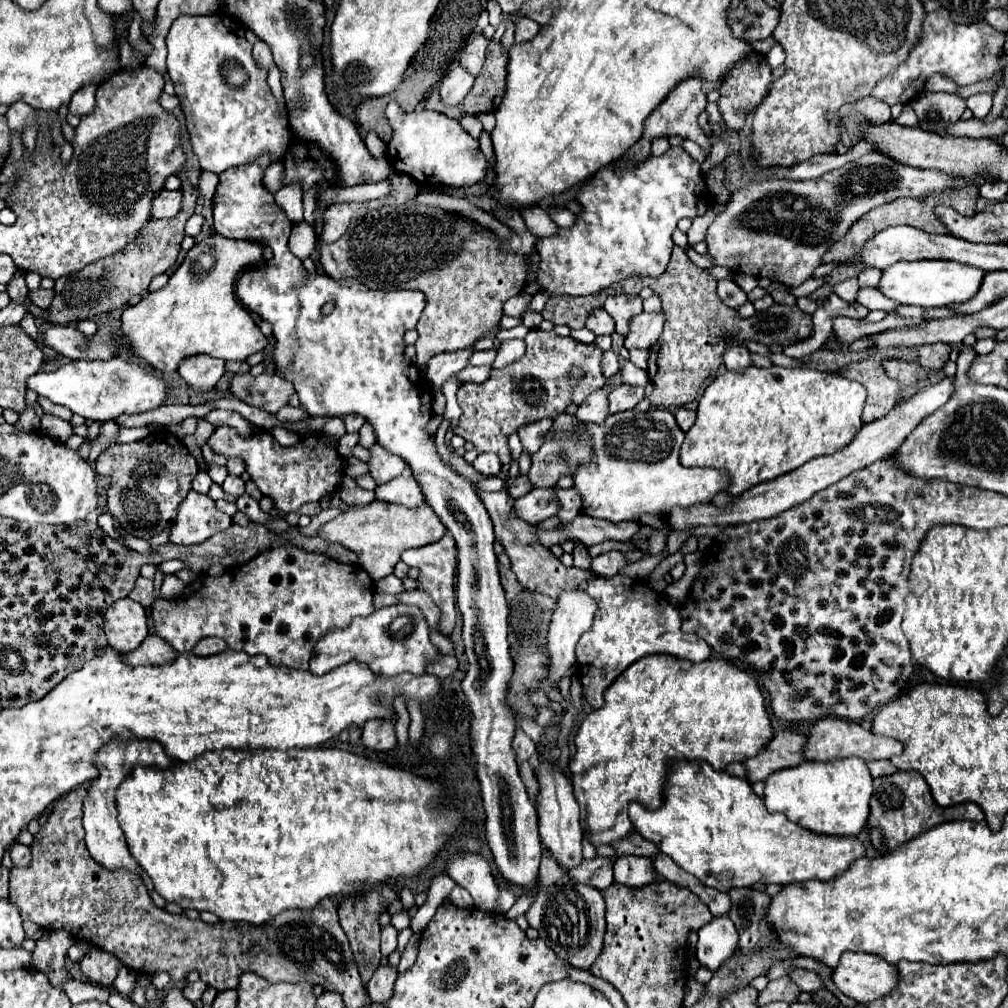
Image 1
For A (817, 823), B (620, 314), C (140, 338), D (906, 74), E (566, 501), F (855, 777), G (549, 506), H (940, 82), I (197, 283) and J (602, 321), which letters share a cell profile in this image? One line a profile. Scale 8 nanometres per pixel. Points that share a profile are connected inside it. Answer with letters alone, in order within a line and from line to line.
A F
B
C I
D
E
G
H
J

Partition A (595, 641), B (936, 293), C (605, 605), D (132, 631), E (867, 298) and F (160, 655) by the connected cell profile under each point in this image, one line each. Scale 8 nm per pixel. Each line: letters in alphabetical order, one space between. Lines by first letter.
A C
B
D
E
F

